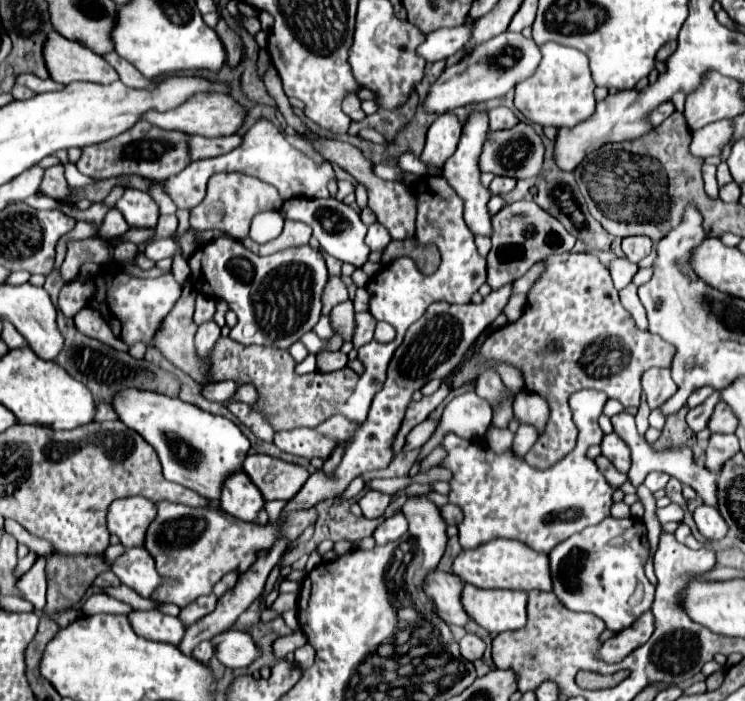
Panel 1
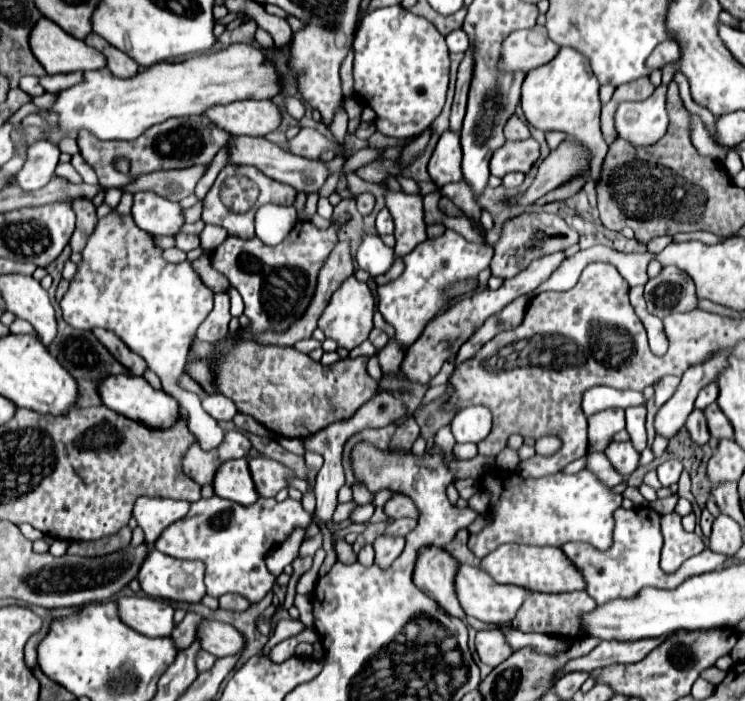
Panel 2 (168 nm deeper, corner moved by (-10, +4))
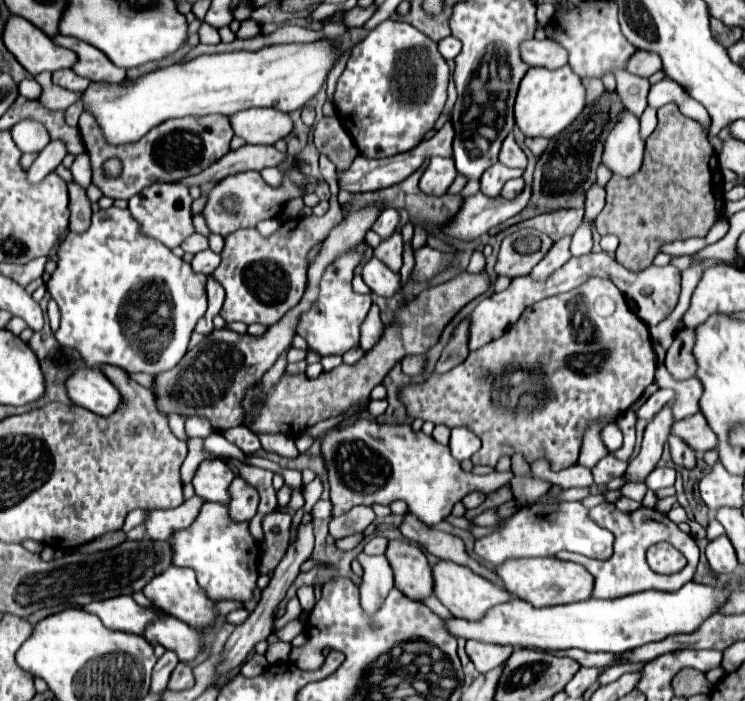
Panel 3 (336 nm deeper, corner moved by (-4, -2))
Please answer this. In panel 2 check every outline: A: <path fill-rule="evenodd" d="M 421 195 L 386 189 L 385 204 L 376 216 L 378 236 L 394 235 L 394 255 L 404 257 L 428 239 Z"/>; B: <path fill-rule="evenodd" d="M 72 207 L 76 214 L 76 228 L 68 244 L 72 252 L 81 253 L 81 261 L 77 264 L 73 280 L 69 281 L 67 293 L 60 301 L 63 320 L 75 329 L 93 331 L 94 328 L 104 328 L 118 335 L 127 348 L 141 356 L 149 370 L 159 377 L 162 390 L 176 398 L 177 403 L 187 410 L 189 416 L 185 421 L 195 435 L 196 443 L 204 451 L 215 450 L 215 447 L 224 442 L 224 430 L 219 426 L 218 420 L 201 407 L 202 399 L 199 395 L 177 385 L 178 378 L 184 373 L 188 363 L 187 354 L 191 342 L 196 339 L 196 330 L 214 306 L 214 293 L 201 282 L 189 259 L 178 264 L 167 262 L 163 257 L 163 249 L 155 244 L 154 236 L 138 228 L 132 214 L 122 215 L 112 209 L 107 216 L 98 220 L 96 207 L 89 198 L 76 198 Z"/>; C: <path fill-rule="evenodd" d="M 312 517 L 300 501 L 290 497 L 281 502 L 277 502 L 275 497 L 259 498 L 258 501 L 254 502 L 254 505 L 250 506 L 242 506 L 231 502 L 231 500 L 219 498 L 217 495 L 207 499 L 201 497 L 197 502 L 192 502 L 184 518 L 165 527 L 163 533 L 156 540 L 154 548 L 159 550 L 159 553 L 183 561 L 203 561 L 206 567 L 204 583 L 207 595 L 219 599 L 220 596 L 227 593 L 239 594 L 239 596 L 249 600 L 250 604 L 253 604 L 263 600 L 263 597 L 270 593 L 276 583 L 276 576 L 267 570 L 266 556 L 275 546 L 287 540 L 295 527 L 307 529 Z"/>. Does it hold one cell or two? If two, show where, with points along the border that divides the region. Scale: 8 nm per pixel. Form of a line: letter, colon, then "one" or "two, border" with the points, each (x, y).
A: two, border (386, 206), (393, 220), (394, 234)
B: two, border (98, 220), (88, 236), (80, 252)
C: one

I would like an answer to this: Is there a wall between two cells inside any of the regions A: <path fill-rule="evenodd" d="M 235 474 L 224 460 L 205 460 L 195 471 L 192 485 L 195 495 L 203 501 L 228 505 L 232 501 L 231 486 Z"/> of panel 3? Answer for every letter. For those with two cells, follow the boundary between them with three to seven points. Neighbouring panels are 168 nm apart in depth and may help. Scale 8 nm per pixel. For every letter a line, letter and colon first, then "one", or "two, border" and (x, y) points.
A: one

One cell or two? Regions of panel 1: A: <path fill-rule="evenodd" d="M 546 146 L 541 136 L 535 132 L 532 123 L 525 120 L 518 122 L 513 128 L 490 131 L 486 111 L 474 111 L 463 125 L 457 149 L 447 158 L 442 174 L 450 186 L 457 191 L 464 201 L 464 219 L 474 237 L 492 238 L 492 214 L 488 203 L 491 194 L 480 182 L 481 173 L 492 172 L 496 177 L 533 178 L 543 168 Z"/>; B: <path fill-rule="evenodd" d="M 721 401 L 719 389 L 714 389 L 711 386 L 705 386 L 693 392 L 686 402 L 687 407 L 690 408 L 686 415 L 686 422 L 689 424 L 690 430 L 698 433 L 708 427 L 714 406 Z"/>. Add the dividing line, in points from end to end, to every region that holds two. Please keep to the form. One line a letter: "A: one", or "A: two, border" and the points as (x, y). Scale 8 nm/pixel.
A: two, border (489, 130), (485, 135), (480, 154), (477, 158), (478, 169), (481, 172)
B: two, border (714, 389), (701, 403), (690, 409)

